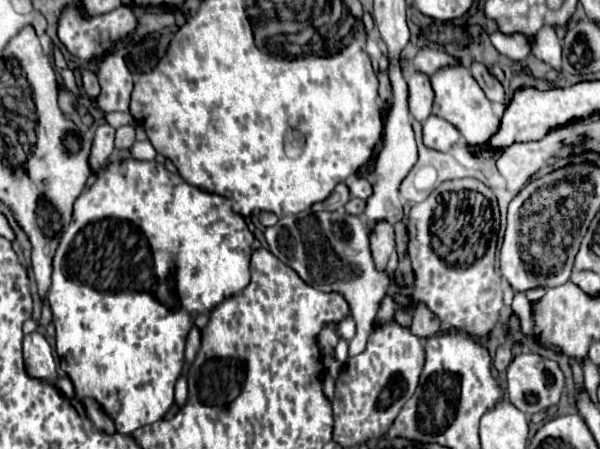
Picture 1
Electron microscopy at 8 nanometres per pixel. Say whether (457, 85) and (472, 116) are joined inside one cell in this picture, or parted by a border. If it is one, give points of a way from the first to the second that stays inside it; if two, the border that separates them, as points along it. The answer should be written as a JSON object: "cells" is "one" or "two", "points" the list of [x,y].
{"cells":"one","points":[[464,107]]}

